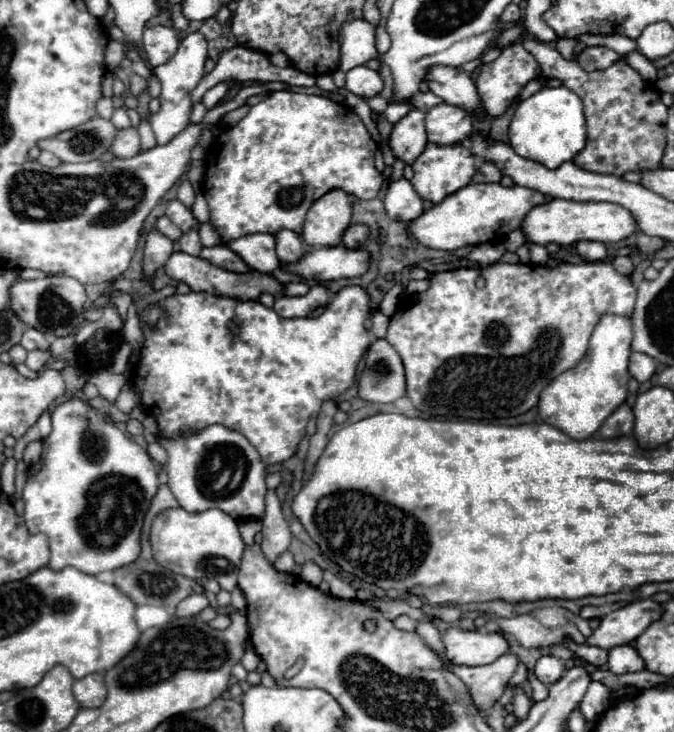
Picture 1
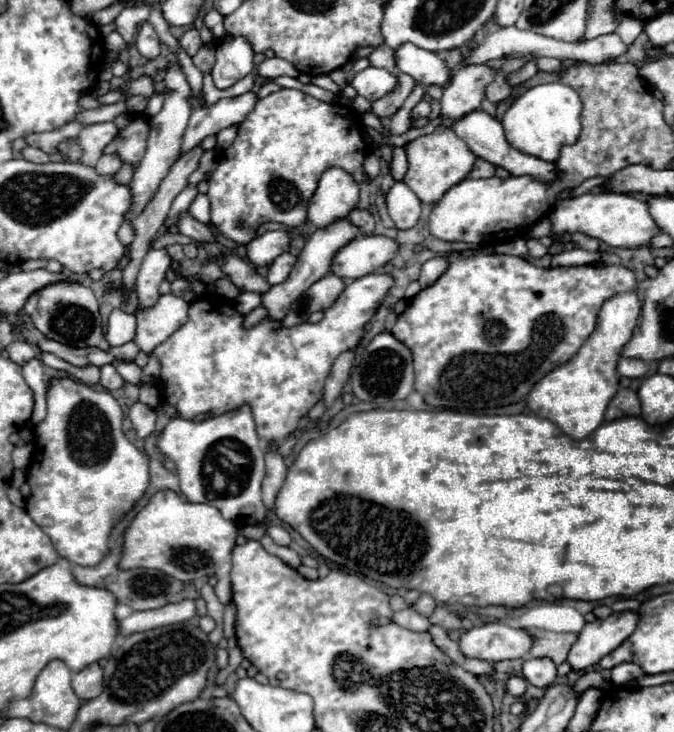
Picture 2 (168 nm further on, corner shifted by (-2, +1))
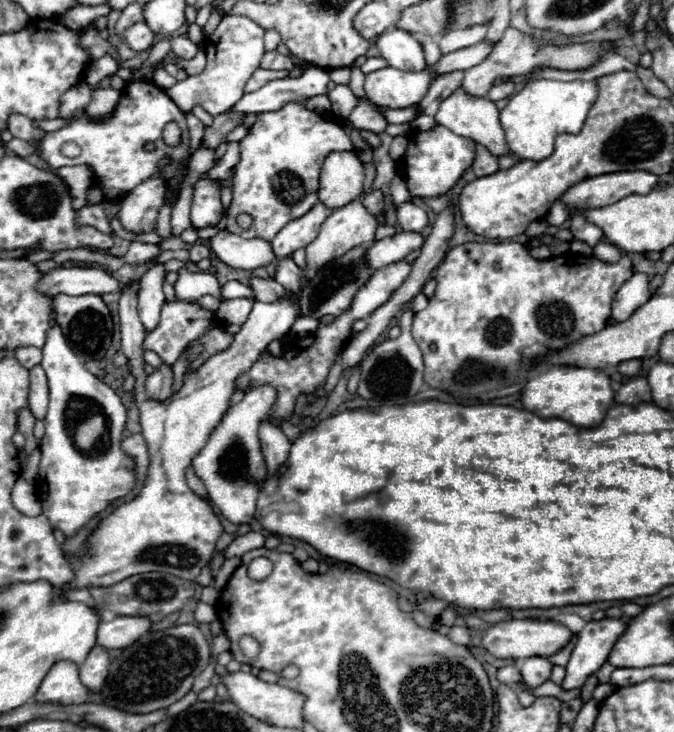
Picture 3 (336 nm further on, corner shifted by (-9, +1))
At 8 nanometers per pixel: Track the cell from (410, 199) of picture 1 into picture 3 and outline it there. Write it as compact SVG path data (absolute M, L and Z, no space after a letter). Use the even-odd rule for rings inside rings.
M404 202L398 206L398 224L406 232L420 232L428 224L428 216L414 202Z

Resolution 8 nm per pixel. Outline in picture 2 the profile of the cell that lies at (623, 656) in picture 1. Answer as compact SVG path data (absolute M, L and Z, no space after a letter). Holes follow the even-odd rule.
M631 662L619 664L611 670L611 682L617 684L617 686L625 686L633 680L639 680L641 676L643 676L643 670L637 664L631 664Z

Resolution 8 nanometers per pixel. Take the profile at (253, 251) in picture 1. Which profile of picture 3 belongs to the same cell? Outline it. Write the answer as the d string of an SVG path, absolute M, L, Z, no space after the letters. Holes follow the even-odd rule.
M316 204L308 214L304 214L302 218L296 218L292 222L288 222L278 234L276 238L270 242L272 250L278 258L282 256L290 256L294 250L298 248L306 248L316 236L318 230L322 226L322 222L330 216L330 210L324 204Z

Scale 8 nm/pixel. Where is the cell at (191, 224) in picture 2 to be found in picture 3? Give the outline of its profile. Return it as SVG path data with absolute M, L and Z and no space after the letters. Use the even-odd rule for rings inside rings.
M220 230L216 236L212 236L210 248L224 264L242 270L254 270L258 266L266 266L274 258L270 242L260 238L244 240L228 230Z

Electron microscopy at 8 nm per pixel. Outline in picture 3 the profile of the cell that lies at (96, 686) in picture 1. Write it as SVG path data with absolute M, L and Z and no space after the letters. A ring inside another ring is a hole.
M96 646L84 664L80 664L80 680L82 684L90 690L90 692L100 692L102 684L108 676L108 668L110 668L110 656L104 648Z

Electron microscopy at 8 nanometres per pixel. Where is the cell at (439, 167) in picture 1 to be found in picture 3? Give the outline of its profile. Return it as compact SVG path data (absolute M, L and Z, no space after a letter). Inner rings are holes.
M440 124L426 132L412 132L404 154L404 174L410 194L416 198L436 198L448 194L458 184L462 174L472 166L474 156L476 144L472 140L462 138Z

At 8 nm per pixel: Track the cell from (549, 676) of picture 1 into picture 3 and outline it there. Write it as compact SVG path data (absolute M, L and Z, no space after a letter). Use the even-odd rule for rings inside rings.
M532 656L532 658L526 658L522 662L522 682L530 688L536 688L540 684L544 684L546 680L550 680L550 674L552 674L552 662L548 658L542 658L542 656Z

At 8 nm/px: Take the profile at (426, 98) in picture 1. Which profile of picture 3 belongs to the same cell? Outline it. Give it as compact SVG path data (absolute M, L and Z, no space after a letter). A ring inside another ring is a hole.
M486 24L484 26L472 26L472 28L464 28L464 30L450 30L440 38L440 50L442 54L450 54L456 52L460 48L468 48L474 42L480 42L486 38Z

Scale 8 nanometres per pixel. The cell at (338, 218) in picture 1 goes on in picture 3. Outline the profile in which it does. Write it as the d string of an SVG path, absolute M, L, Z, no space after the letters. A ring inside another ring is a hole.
M356 152L328 154L322 174L318 198L328 210L338 210L360 198L364 190L364 168Z

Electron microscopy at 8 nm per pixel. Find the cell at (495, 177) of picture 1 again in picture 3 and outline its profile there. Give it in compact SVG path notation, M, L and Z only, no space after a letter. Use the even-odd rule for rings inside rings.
M476 146L476 160L472 164L472 170L476 176L488 176L498 172L498 158L492 156L484 146Z

